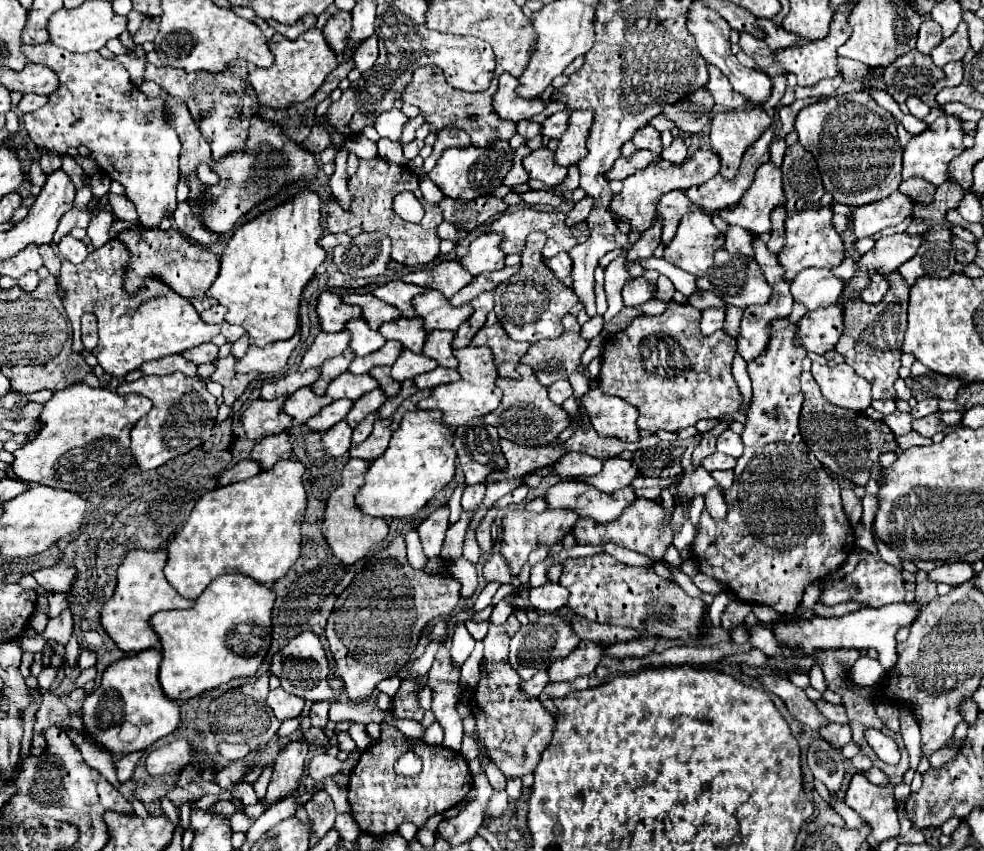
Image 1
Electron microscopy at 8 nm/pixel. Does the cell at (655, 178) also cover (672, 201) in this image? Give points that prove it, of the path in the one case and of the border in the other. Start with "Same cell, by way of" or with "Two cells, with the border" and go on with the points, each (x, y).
Two cells, with the border (654, 223), (656, 205), (659, 203), (659, 200), (667, 192), (672, 192), (673, 190), (684, 191)

